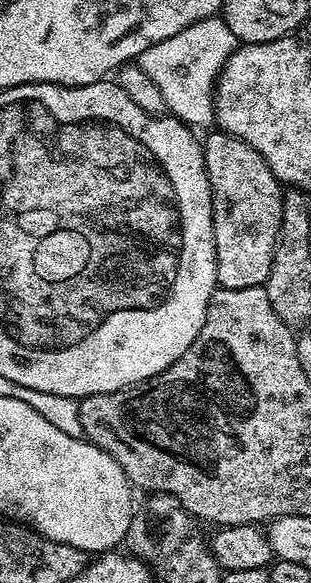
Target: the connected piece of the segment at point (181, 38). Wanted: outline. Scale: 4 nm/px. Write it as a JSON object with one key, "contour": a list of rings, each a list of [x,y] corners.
{"contour":[[[215,17],[196,21],[196,25],[180,29],[176,37],[168,37],[168,41],[160,41],[144,49],[136,62],[140,69],[148,73],[148,77],[152,77],[152,81],[156,81],[160,93],[164,93],[167,112],[191,128],[199,129],[205,123],[215,122],[214,88],[222,66],[237,46],[239,41],[232,29],[228,29],[226,20]]]}

